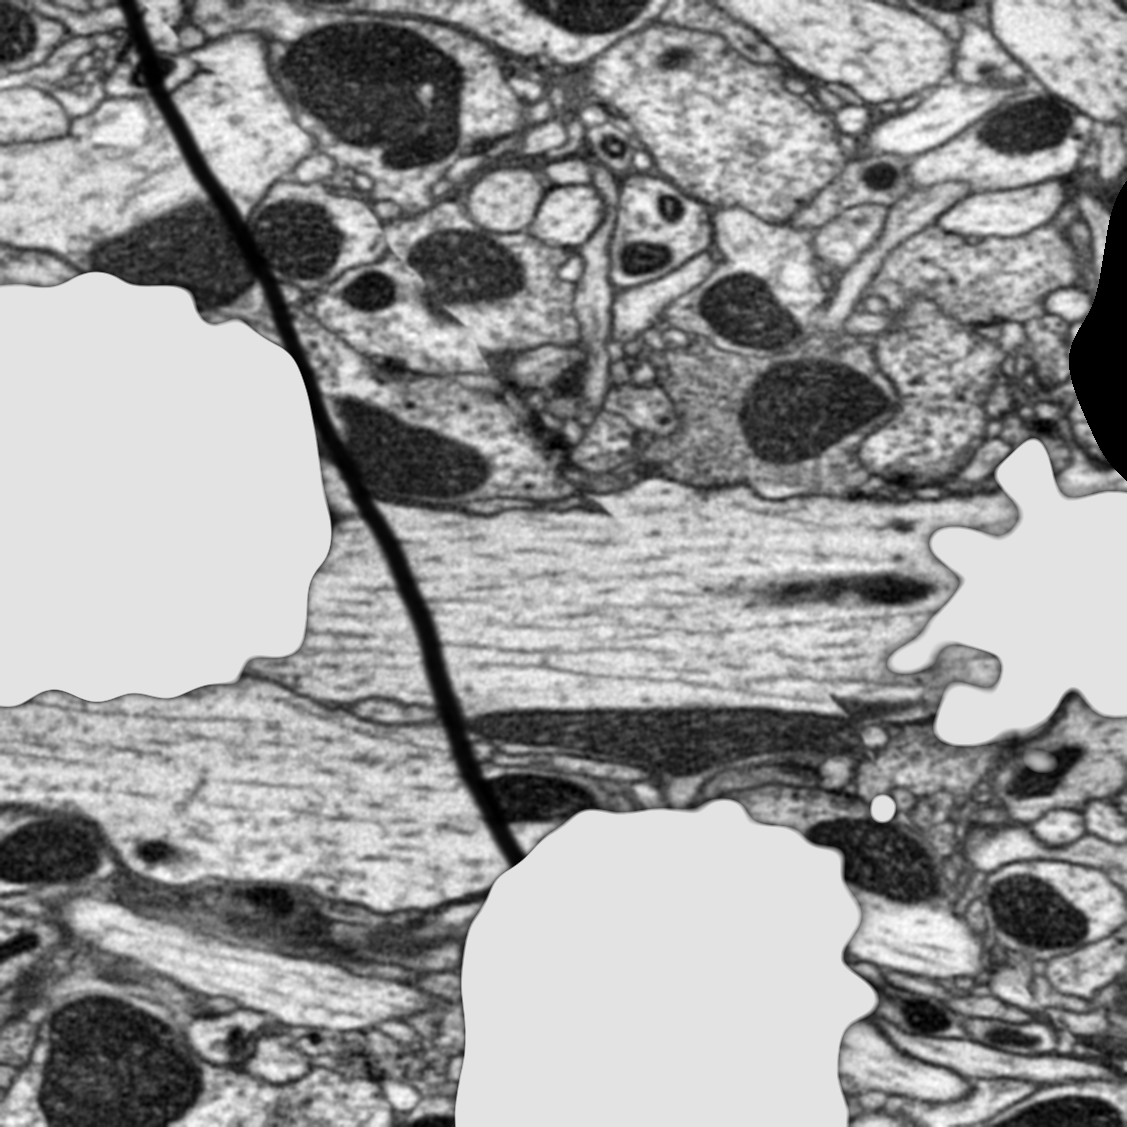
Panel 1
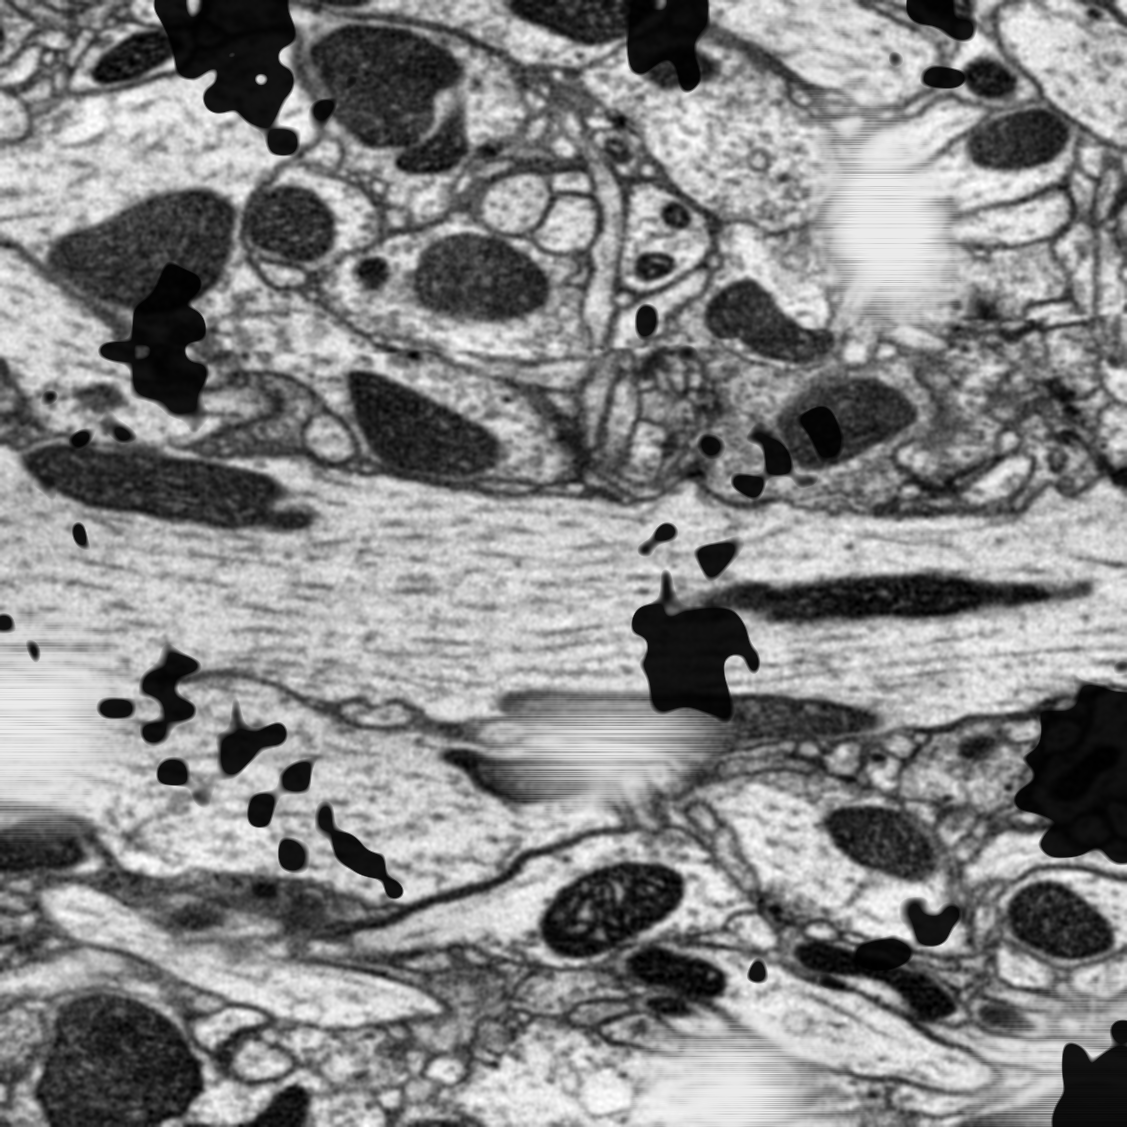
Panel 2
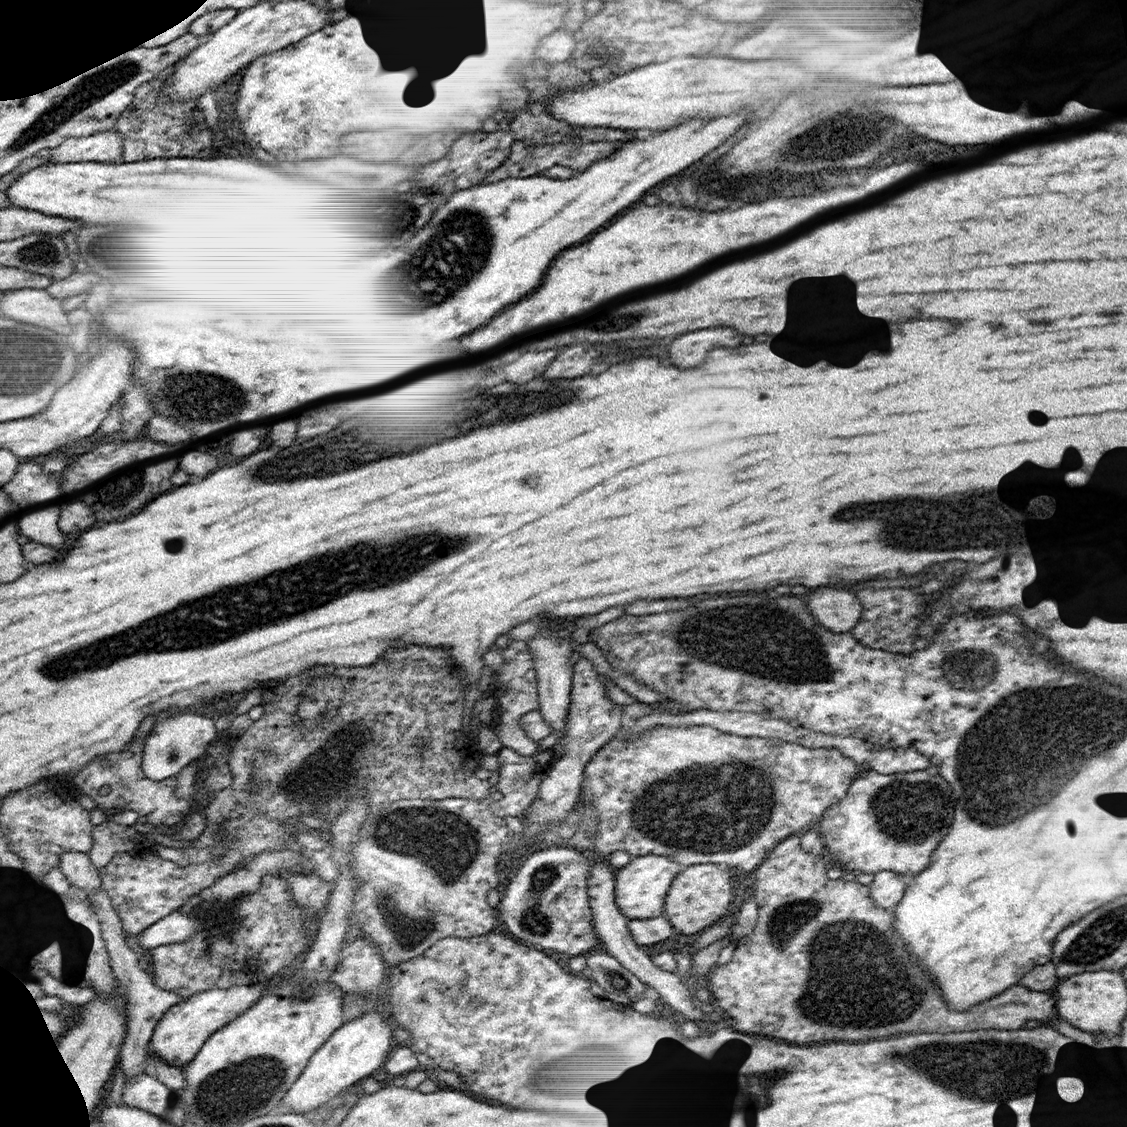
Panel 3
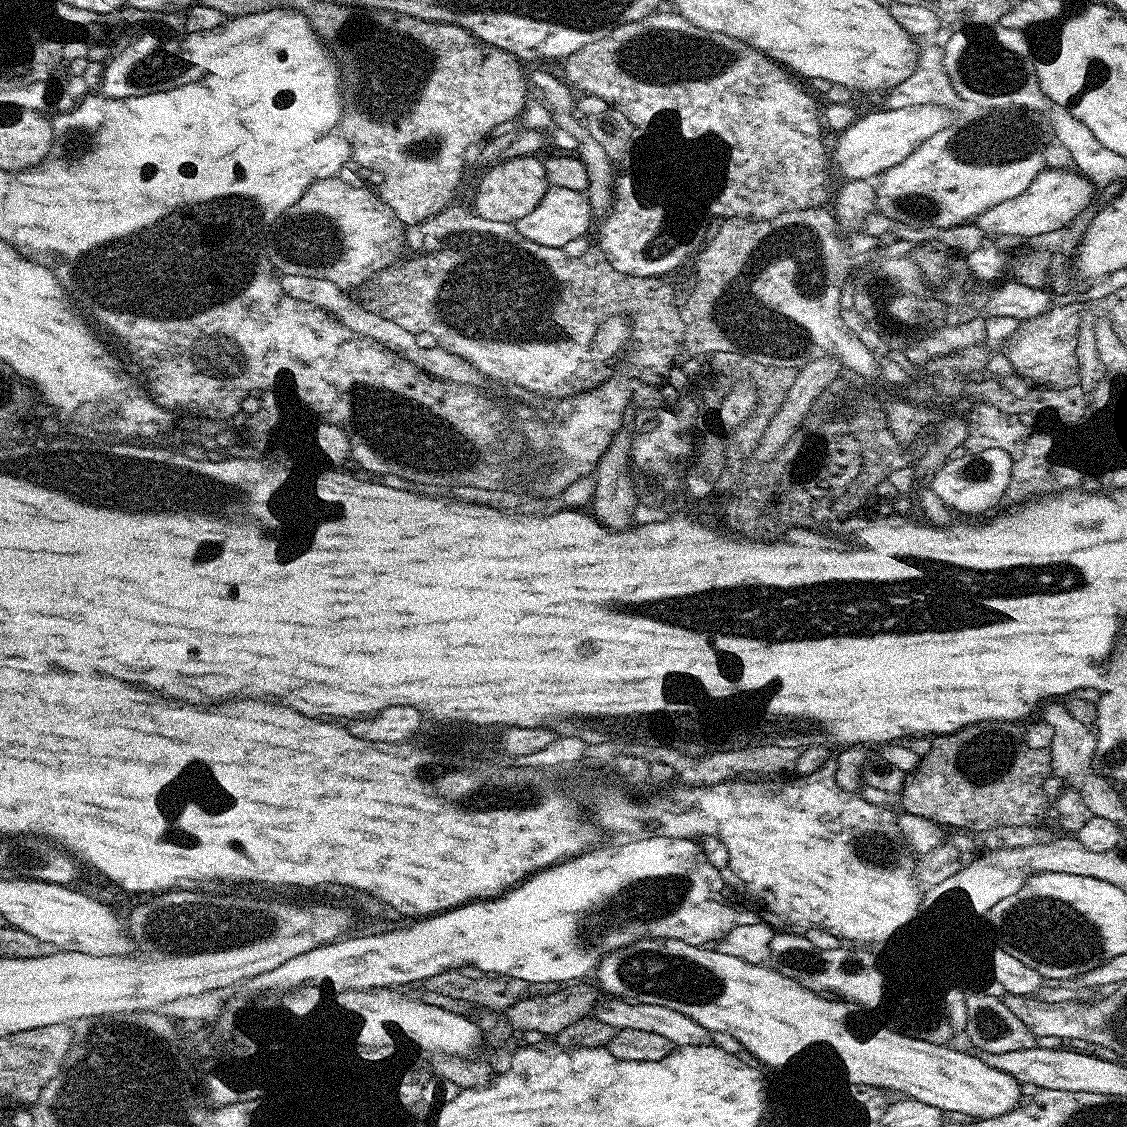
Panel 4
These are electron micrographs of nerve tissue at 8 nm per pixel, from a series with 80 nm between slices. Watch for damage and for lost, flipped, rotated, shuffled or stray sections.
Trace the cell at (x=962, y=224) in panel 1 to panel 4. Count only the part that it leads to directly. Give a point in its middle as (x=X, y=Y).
(x=1056, y=197)

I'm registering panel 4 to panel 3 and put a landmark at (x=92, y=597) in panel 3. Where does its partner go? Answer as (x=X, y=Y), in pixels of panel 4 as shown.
(x=1040, y=658)

